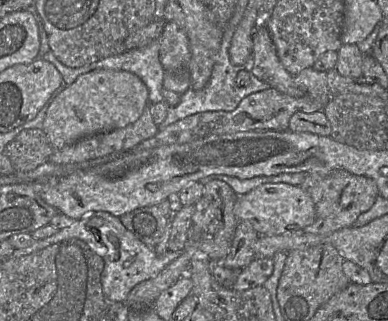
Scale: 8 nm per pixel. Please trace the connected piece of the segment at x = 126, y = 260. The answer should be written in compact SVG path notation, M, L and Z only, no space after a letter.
M91 212L81 220L75 220L70 227L59 230L51 237L37 240L30 248L20 251L37 252L70 238L83 240L94 253L104 259L101 282L104 295L110 303L124 303L134 287L158 275L182 253L167 250L164 255L158 256L154 248L139 241L122 225L118 217L107 212Z

